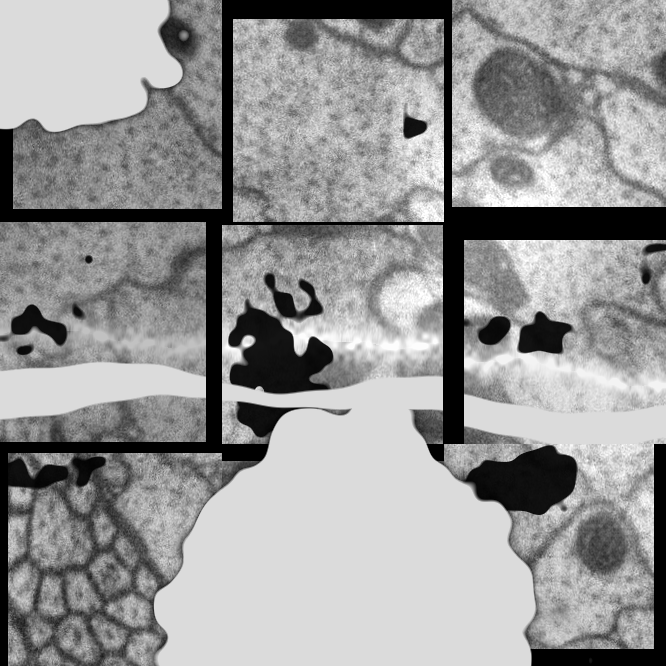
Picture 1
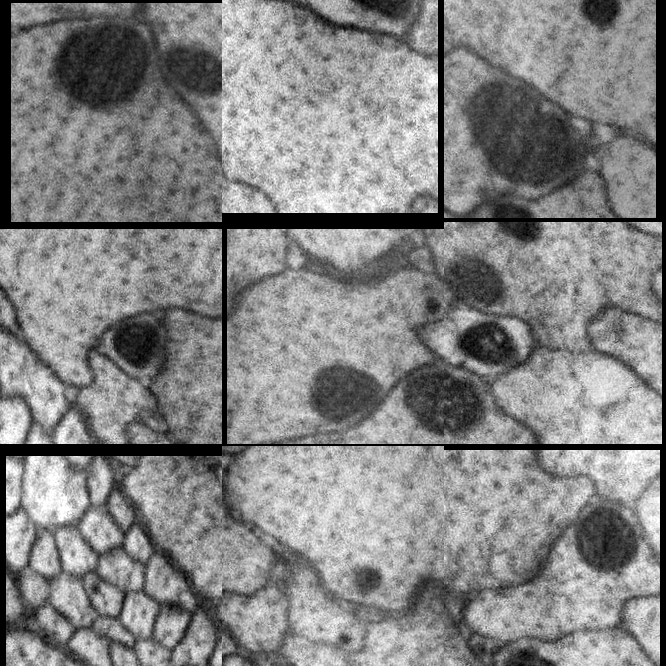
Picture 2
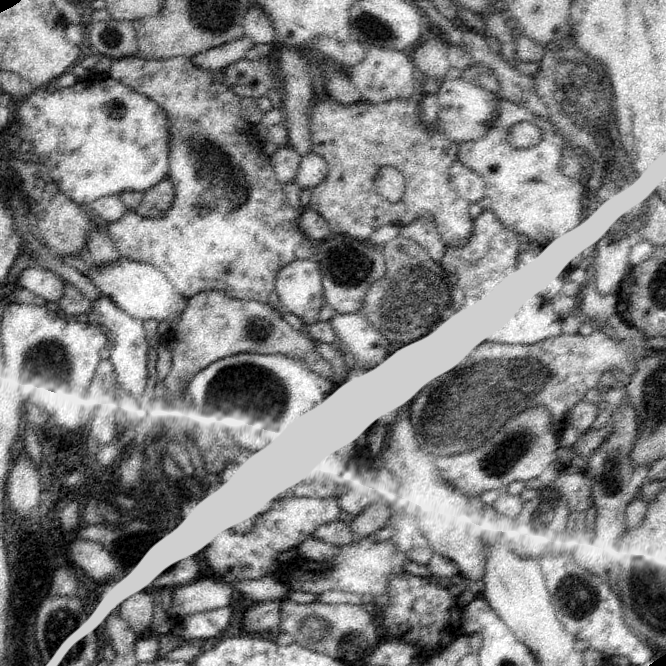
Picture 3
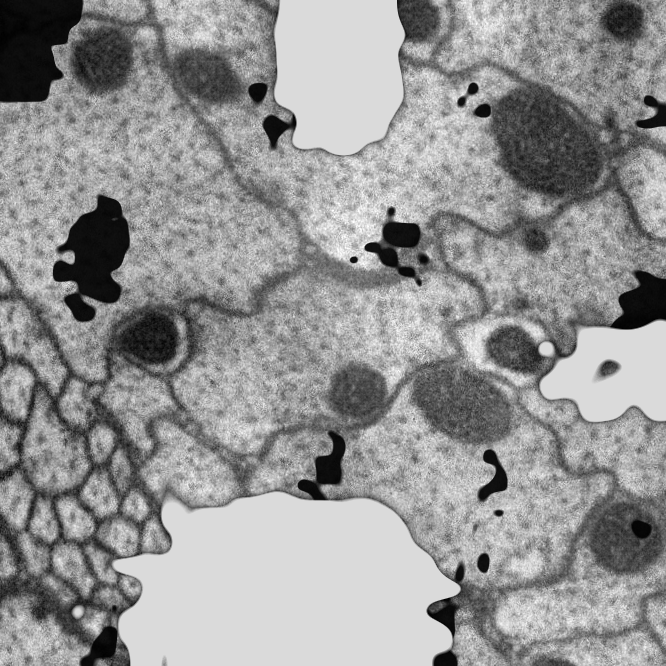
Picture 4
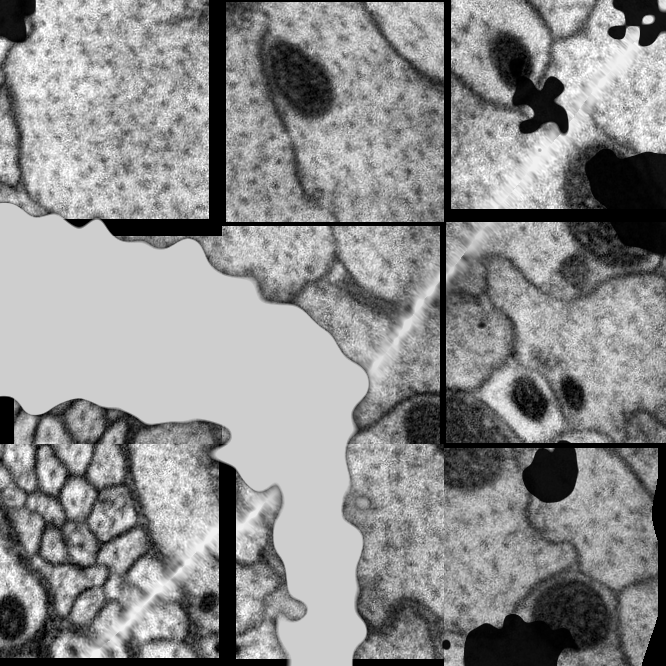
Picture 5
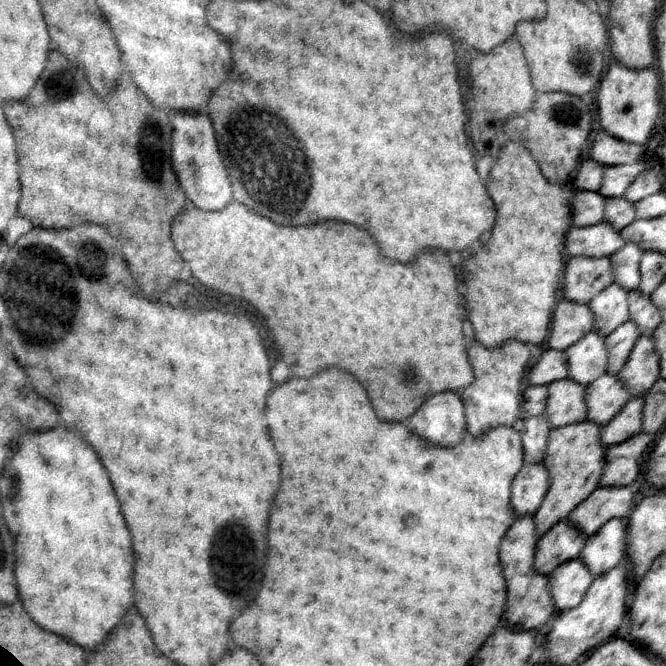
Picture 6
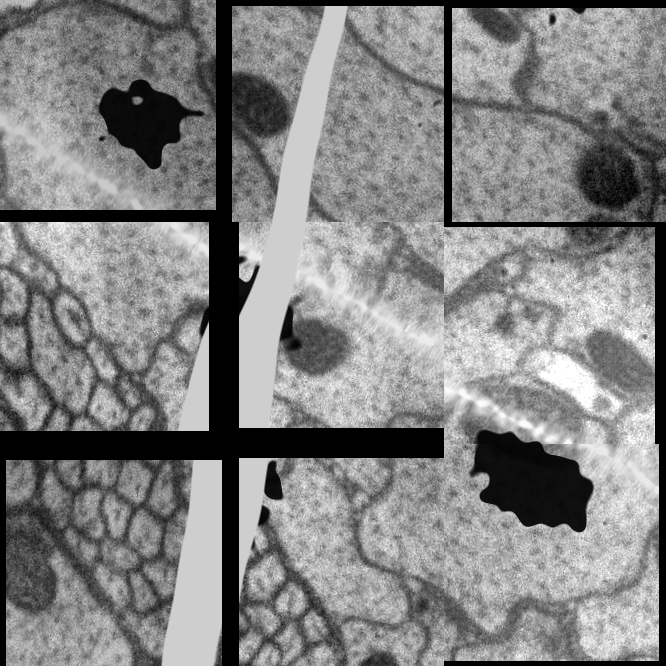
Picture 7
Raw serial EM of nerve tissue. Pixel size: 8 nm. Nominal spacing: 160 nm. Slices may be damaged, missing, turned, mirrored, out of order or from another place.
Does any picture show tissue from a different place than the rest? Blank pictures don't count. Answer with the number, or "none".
3

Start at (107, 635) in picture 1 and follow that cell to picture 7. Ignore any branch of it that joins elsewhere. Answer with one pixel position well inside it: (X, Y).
(119, 513)

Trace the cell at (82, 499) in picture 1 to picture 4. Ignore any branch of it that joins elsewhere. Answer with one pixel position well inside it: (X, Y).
(74, 409)

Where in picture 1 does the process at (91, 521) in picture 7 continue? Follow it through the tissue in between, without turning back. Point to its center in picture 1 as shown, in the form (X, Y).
(73, 636)

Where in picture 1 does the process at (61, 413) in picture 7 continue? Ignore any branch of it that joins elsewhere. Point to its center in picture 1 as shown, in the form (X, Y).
(52, 604)

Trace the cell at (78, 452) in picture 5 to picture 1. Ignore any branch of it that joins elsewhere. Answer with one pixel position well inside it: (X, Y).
(128, 608)

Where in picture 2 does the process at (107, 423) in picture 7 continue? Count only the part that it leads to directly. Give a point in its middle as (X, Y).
(98, 527)

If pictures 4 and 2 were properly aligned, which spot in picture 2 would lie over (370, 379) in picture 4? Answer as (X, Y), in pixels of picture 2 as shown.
(374, 385)

